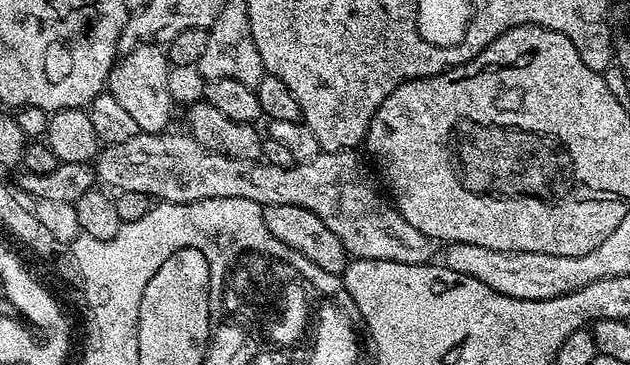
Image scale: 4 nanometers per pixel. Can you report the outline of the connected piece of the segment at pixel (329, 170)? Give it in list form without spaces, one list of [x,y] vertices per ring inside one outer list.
[[[140,133],[129,137],[129,141],[106,144],[93,160],[96,180],[104,188],[116,187],[115,191],[119,193],[129,190],[145,193],[153,201],[164,203],[245,197],[245,201],[257,201],[263,208],[301,205],[301,209],[317,213],[331,232],[337,233],[348,256],[409,265],[431,263],[434,255],[436,258],[436,240],[421,233],[421,229],[413,229],[413,225],[401,217],[394,202],[377,182],[372,168],[366,162],[363,164],[354,150],[323,151],[313,157],[313,161],[294,162],[289,167],[282,167],[257,159],[237,161],[237,157],[207,151],[205,145],[198,143],[189,133],[171,134]]]

